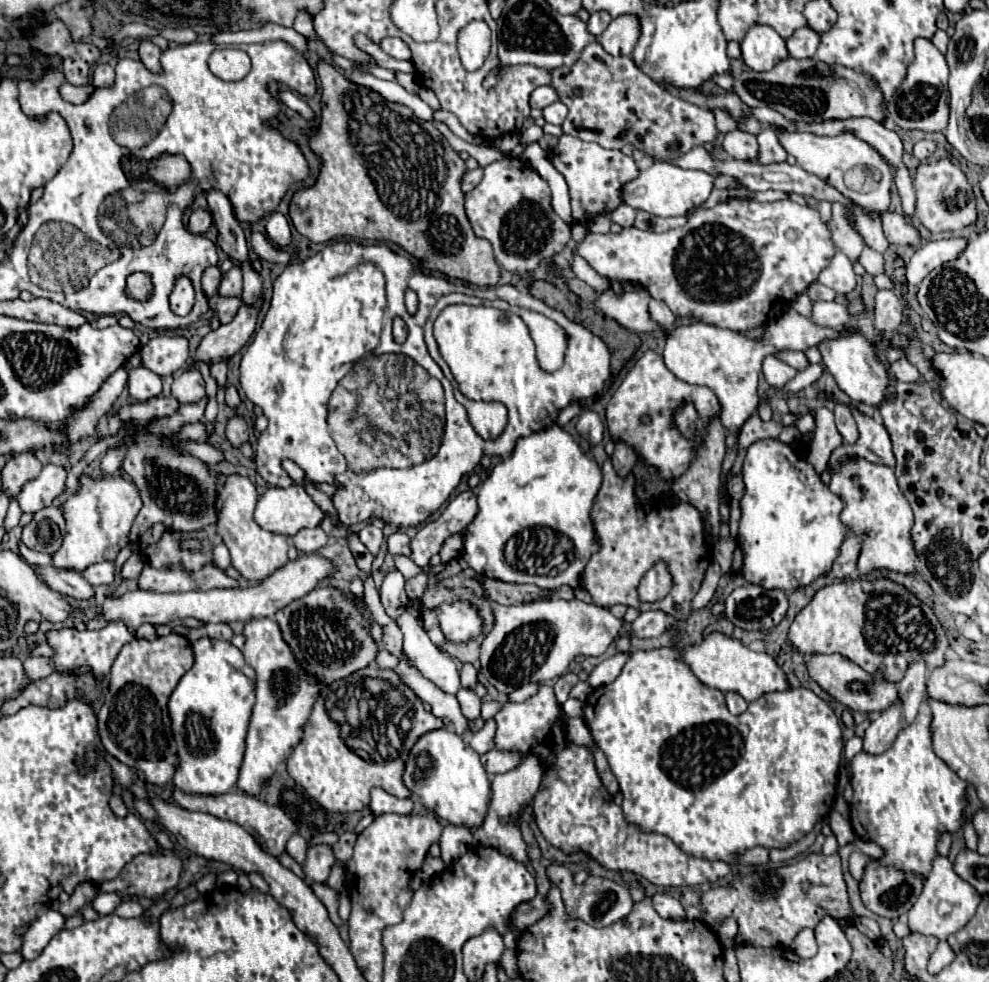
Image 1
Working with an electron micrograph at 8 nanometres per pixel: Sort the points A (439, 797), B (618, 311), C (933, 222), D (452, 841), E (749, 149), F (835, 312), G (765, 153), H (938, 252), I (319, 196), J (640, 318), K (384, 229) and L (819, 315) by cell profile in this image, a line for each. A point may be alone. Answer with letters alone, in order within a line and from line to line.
A
B J
C
D
E
F L
G
H
I K

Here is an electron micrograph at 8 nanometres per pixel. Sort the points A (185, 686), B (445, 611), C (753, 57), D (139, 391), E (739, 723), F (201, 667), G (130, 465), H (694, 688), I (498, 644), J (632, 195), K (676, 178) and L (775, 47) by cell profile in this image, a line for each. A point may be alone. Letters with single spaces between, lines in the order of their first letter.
A F
B
C L
D
E H
G
I
J K

